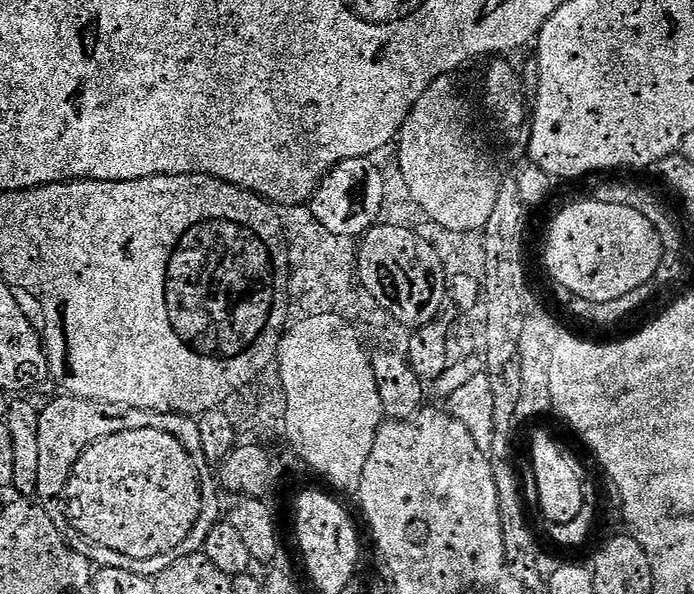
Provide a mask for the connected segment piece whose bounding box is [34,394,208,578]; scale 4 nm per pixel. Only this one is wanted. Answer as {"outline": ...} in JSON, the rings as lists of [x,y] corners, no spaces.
{"outline":[[[60,394],[57,400],[39,409],[38,422],[39,469],[38,484],[35,499],[50,514],[50,522],[54,522],[54,530],[72,547],[82,558],[86,558],[97,569],[113,568],[126,570],[130,574],[155,578],[166,570],[166,566],[174,566],[176,558],[186,558],[197,555],[206,542],[208,528],[197,527],[195,532],[186,534],[173,554],[158,554],[158,558],[128,558],[126,554],[118,554],[118,550],[110,550],[106,546],[98,546],[98,542],[90,542],[68,520],[68,509],[64,501],[64,491],[68,485],[70,474],[78,462],[78,458],[94,442],[102,438],[110,438],[110,434],[122,434],[122,430],[162,430],[166,434],[174,434],[182,446],[193,455],[200,456],[202,452],[202,438],[198,434],[196,420],[190,416],[180,416],[178,413],[151,412],[148,409],[134,409],[126,405],[106,404],[102,401],[80,400],[78,397]]]}

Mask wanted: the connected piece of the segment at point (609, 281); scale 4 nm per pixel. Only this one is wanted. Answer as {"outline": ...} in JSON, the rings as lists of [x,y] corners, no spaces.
{"outline":[[[593,198],[580,200],[577,204],[568,204],[552,220],[552,225],[548,228],[548,237],[544,240],[544,268],[552,275],[552,280],[556,284],[561,284],[572,298],[584,298],[589,302],[602,302],[608,304],[614,302],[616,298],[623,298],[630,294],[632,290],[637,290],[640,286],[645,286],[655,278],[655,271],[658,270],[659,264],[663,260],[662,238],[659,237],[658,230],[651,224],[651,221],[643,217],[637,210],[627,206],[610,205],[605,202],[598,202]]]}

